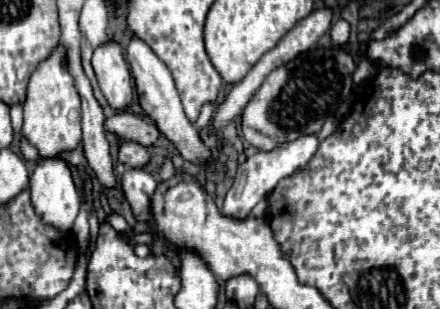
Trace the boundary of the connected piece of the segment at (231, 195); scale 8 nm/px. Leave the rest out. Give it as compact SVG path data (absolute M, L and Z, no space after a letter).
M304 135L304 139L284 143L284 147L276 147L274 151L260 151L260 153L254 153L252 157L248 157L242 165L238 165L234 185L224 199L222 215L228 215L232 219L246 219L250 215L250 211L254 209L254 205L260 199L268 197L280 179L284 179L284 177L292 175L296 169L304 167L312 159L316 149L318 149L316 135Z

